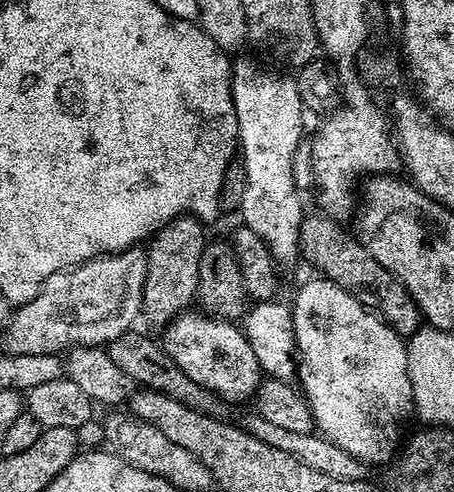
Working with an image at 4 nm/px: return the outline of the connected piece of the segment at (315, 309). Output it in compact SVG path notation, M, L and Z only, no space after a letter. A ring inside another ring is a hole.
M316 277L303 283L291 301L295 382L309 406L316 433L351 457L374 468L380 462L388 463L398 453L403 438L401 425L413 410L406 339L368 309L358 295L349 293L344 286L335 284L330 278Z

